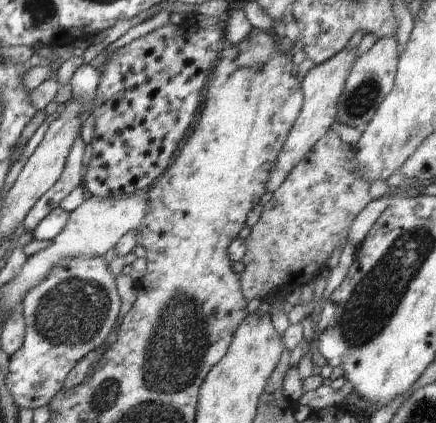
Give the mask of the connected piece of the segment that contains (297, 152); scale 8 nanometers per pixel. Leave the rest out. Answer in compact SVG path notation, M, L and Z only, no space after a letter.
M345 46L333 57L320 64L315 64L309 70L302 81L302 92L304 100L299 117L291 128L281 151L279 152L275 167L270 171L269 179L266 181L266 189L273 193L285 181L288 173L301 161L308 151L330 130L337 121L337 102L341 97L346 84L347 76L353 67L357 55L357 47Z

